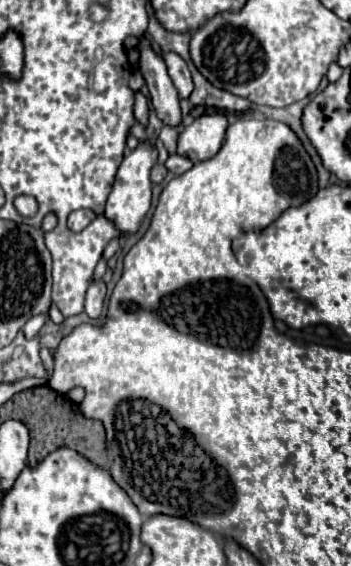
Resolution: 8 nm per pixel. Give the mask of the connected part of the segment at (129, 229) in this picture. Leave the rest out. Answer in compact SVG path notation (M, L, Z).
M145 141L141 143L135 151L129 151L117 171L117 179L113 185L113 191L107 199L107 207L105 207L105 217L119 229L119 233L137 233L147 211L151 209L151 179L149 179L149 171L151 167L157 163L157 151L155 147Z

